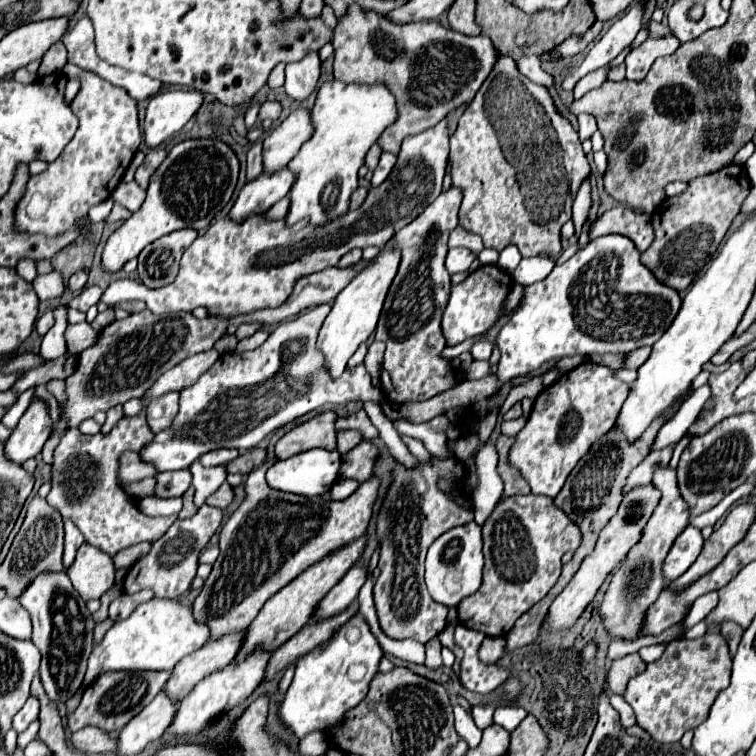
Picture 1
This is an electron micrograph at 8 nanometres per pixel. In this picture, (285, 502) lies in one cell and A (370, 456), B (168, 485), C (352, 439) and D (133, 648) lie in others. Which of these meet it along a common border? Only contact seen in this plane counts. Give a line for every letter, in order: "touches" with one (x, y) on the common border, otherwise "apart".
A: touches (367, 479)
B: apart
C: apart
D: touches (201, 622)

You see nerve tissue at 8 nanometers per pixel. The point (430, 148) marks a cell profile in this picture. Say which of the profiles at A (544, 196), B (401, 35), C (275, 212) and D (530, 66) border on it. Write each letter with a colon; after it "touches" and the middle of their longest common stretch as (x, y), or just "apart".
A: touches (448, 152)
B: touches (418, 133)
C: touches (272, 219)
D: apart

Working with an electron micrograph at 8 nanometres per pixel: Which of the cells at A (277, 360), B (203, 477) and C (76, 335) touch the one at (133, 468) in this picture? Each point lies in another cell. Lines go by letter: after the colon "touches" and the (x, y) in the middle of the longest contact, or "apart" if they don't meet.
A: touches (146, 462)
B: apart
C: apart

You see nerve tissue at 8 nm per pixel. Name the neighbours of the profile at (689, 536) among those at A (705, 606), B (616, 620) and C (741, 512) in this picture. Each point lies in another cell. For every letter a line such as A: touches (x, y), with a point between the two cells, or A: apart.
A: apart
B: touches (669, 552)
C: touches (692, 563)

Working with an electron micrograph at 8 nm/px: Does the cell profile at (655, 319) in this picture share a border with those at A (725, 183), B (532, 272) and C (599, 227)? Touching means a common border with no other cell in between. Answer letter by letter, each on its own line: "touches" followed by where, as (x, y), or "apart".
A: touches (655, 276)
B: touches (543, 279)
C: touches (622, 235)

